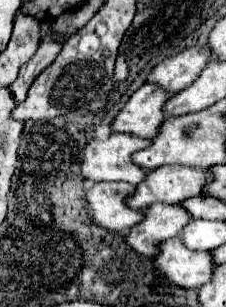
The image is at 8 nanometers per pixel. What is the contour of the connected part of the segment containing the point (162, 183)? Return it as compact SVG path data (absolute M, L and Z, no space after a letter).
M166 165L150 171L134 193L126 197L126 205L142 209L152 203L180 203L188 197L200 195L204 183L210 179L206 169L192 169L180 165Z

